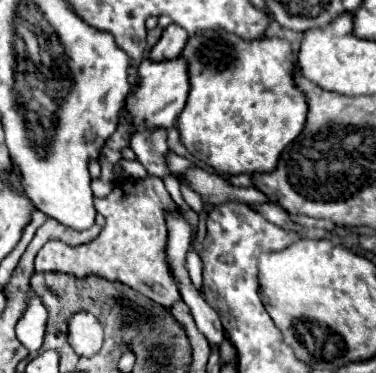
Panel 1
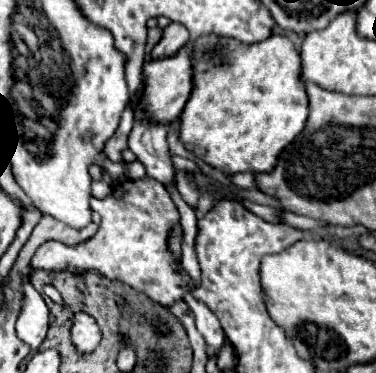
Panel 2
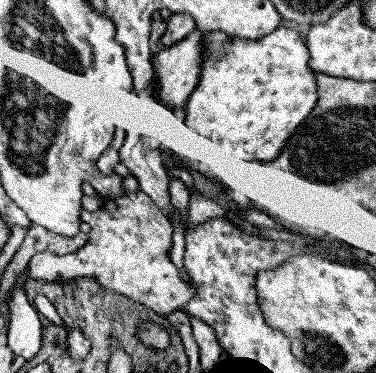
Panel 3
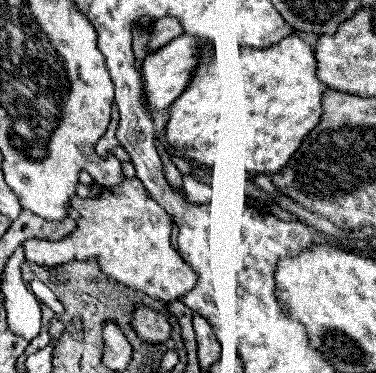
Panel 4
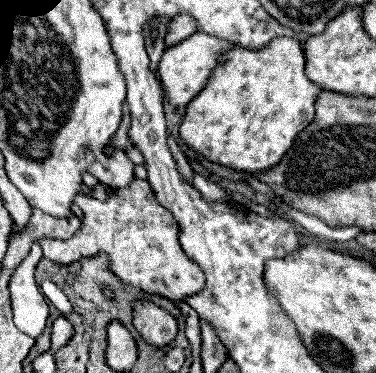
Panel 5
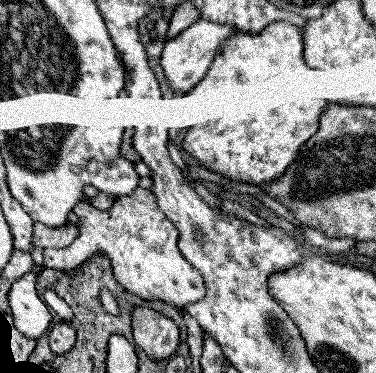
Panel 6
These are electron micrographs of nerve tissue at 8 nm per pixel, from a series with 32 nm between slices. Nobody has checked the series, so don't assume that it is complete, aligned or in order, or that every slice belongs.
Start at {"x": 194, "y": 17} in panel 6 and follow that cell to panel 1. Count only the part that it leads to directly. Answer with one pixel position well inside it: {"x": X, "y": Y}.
{"x": 172, "y": 44}

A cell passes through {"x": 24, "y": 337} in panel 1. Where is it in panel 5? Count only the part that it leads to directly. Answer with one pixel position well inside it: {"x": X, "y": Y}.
{"x": 30, "y": 306}

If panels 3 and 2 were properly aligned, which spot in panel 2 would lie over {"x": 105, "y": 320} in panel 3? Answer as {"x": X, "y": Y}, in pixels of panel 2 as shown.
{"x": 111, "y": 308}

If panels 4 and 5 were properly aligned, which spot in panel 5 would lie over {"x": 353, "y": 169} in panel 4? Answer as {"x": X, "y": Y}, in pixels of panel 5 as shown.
{"x": 345, "y": 169}

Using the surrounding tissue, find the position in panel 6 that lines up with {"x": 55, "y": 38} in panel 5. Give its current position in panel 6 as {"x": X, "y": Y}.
{"x": 51, "y": 19}

